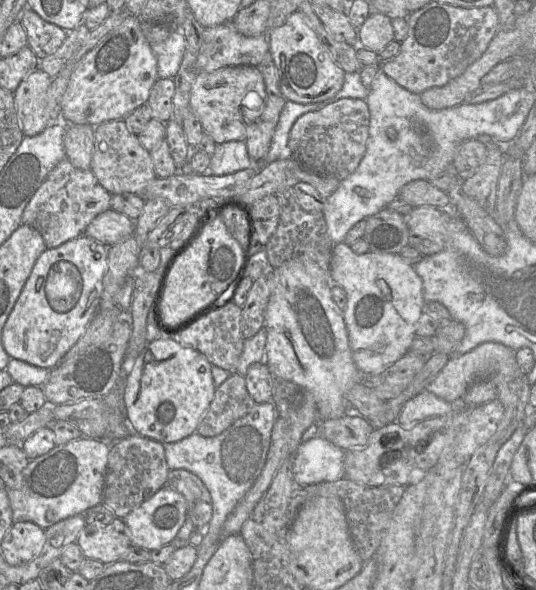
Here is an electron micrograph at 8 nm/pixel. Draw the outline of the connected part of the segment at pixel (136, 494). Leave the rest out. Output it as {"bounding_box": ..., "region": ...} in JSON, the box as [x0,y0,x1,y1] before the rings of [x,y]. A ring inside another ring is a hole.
{"bounding_box":[102,433,170,519],"region":[[[133,433],[111,444],[105,472],[102,503],[124,519],[131,511],[150,499],[167,484],[170,469],[165,458],[164,444]]]}

